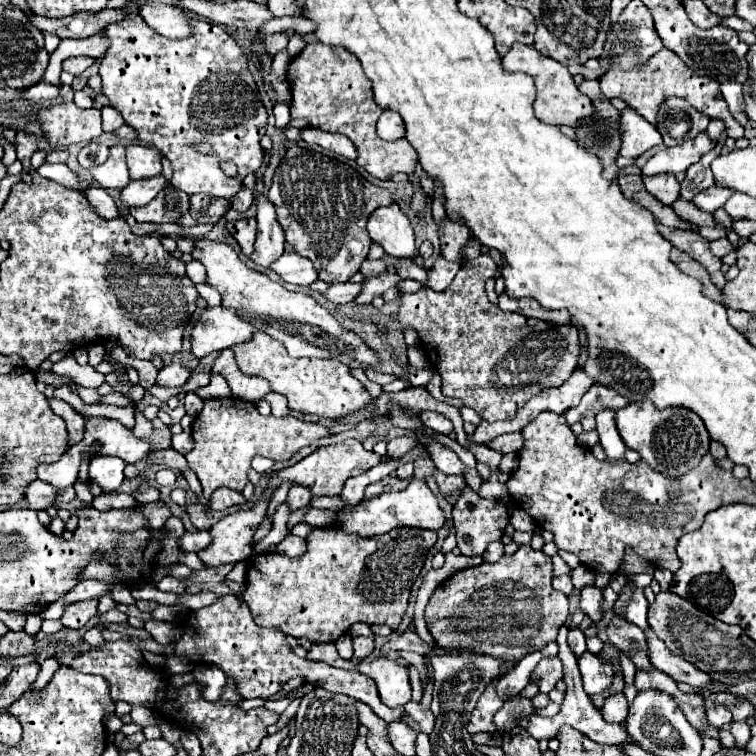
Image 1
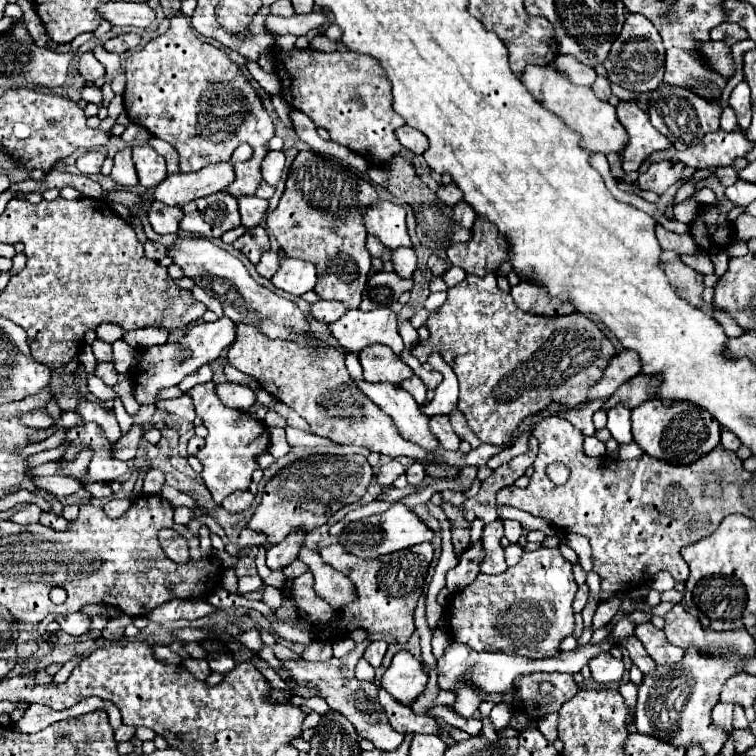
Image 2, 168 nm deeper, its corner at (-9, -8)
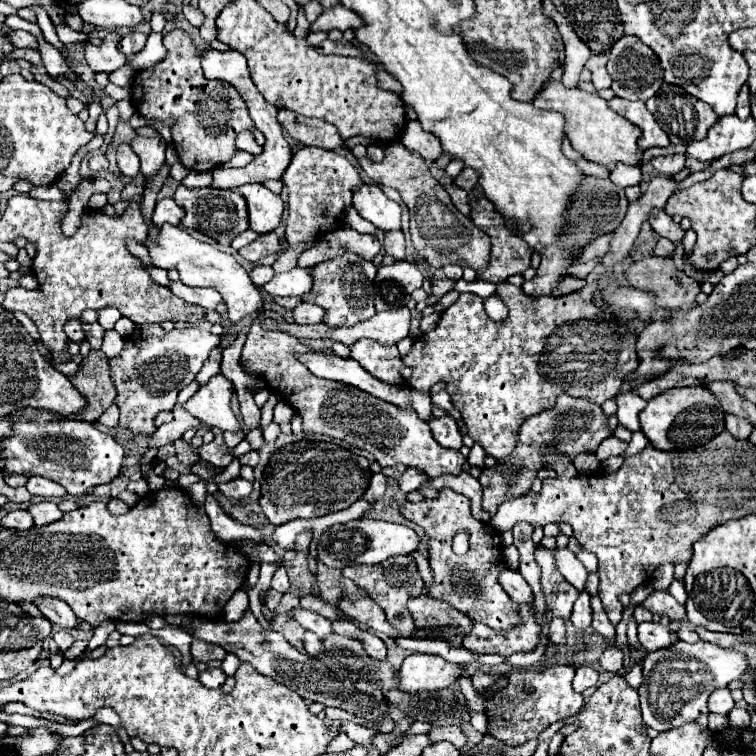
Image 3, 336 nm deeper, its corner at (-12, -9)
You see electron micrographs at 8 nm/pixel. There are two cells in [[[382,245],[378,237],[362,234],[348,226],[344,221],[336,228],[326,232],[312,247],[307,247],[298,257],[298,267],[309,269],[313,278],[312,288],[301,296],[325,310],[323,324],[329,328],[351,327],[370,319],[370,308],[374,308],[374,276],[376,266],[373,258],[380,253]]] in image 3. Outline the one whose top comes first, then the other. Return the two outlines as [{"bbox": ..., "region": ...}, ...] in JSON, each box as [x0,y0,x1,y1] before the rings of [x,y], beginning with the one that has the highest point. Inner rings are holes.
[{"bbox":[298,221,382,269],"region":[[[344,221],[339,222],[336,228],[326,232],[312,247],[307,247],[298,257],[298,267],[310,269],[325,260],[336,259],[351,252],[361,256],[366,261],[372,261],[380,253],[382,245],[378,237],[371,234],[362,234],[348,226]]]},{"bbox":[301,252,376,328],"region":[[[348,252],[336,259],[325,260],[312,266],[312,288],[301,296],[303,302],[309,302],[325,310],[323,324],[329,328],[351,327],[370,319],[370,308],[374,308],[374,276],[376,266],[357,254]]]}]

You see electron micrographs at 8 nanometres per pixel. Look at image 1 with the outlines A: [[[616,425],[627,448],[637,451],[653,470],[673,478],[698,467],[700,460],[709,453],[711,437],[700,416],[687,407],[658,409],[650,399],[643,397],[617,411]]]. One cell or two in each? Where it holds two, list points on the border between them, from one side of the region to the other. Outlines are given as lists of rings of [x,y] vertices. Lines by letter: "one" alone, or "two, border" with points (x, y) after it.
A: one

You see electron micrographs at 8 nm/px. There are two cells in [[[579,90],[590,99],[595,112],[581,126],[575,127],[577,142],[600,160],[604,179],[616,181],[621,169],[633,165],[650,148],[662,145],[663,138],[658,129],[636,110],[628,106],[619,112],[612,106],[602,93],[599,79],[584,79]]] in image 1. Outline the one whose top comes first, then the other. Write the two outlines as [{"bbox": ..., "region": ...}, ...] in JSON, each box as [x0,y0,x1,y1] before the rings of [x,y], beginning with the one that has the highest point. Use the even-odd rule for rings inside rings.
[{"bbox":[575,79,621,181],"region":[[[584,79],[579,90],[590,99],[593,107],[595,107],[595,112],[581,126],[575,127],[578,145],[596,155],[596,158],[600,160],[604,179],[616,181],[620,174],[619,167],[616,164],[618,152],[621,150],[621,135],[618,124],[619,111],[612,106],[608,97],[602,93],[599,79]]]},{"bbox":[616,107,663,170],"region":[[[632,107],[622,109],[619,115],[621,150],[618,152],[616,164],[621,170],[628,165],[633,165],[645,151],[662,145],[663,138],[655,125],[646,121]]]}]

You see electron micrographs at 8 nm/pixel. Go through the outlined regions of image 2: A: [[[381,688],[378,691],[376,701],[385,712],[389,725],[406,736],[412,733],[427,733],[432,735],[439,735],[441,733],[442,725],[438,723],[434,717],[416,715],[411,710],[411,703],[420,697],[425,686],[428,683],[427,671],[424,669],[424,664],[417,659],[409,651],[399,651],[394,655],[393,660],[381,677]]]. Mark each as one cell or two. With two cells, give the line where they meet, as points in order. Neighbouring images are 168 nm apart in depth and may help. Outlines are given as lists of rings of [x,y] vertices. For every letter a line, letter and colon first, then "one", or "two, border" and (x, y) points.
A: two, border (381, 688), (395, 700), (408, 706)

